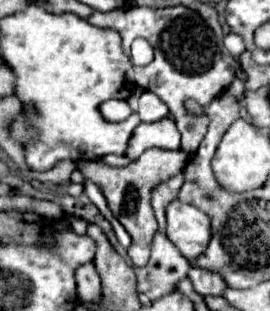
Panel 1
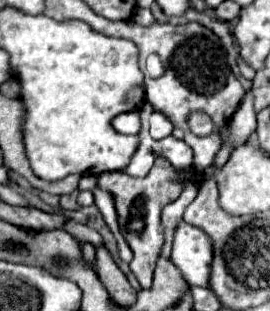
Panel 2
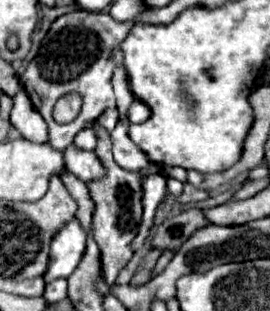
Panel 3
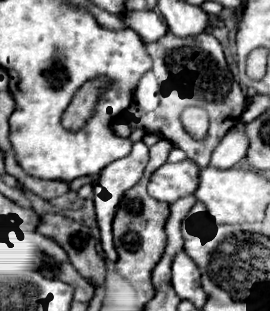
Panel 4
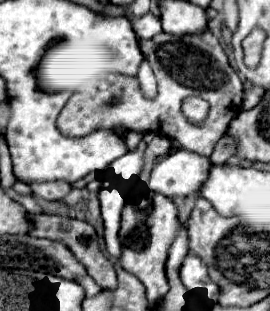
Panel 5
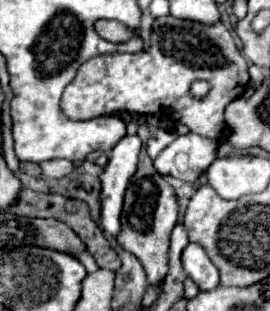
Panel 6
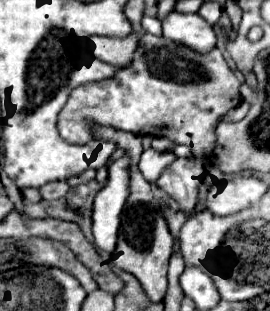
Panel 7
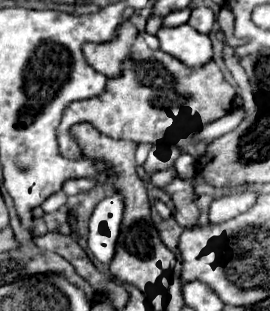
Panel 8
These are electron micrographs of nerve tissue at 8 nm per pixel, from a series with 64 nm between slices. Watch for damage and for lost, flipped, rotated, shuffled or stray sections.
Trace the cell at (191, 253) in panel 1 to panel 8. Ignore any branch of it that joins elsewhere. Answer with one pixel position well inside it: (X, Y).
(198, 296)

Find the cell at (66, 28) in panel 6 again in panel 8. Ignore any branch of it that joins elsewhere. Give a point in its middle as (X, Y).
(28, 65)

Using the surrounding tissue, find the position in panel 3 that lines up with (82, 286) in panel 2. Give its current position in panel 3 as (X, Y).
(176, 278)

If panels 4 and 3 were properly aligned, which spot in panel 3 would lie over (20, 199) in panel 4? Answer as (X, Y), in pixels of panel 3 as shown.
(236, 196)

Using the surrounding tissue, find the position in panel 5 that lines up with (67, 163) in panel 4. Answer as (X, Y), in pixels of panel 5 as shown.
(70, 163)

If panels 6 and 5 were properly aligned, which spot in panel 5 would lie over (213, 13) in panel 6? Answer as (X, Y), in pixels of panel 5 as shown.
(206, 31)

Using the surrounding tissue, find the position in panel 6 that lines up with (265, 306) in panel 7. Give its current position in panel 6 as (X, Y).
(265, 290)

